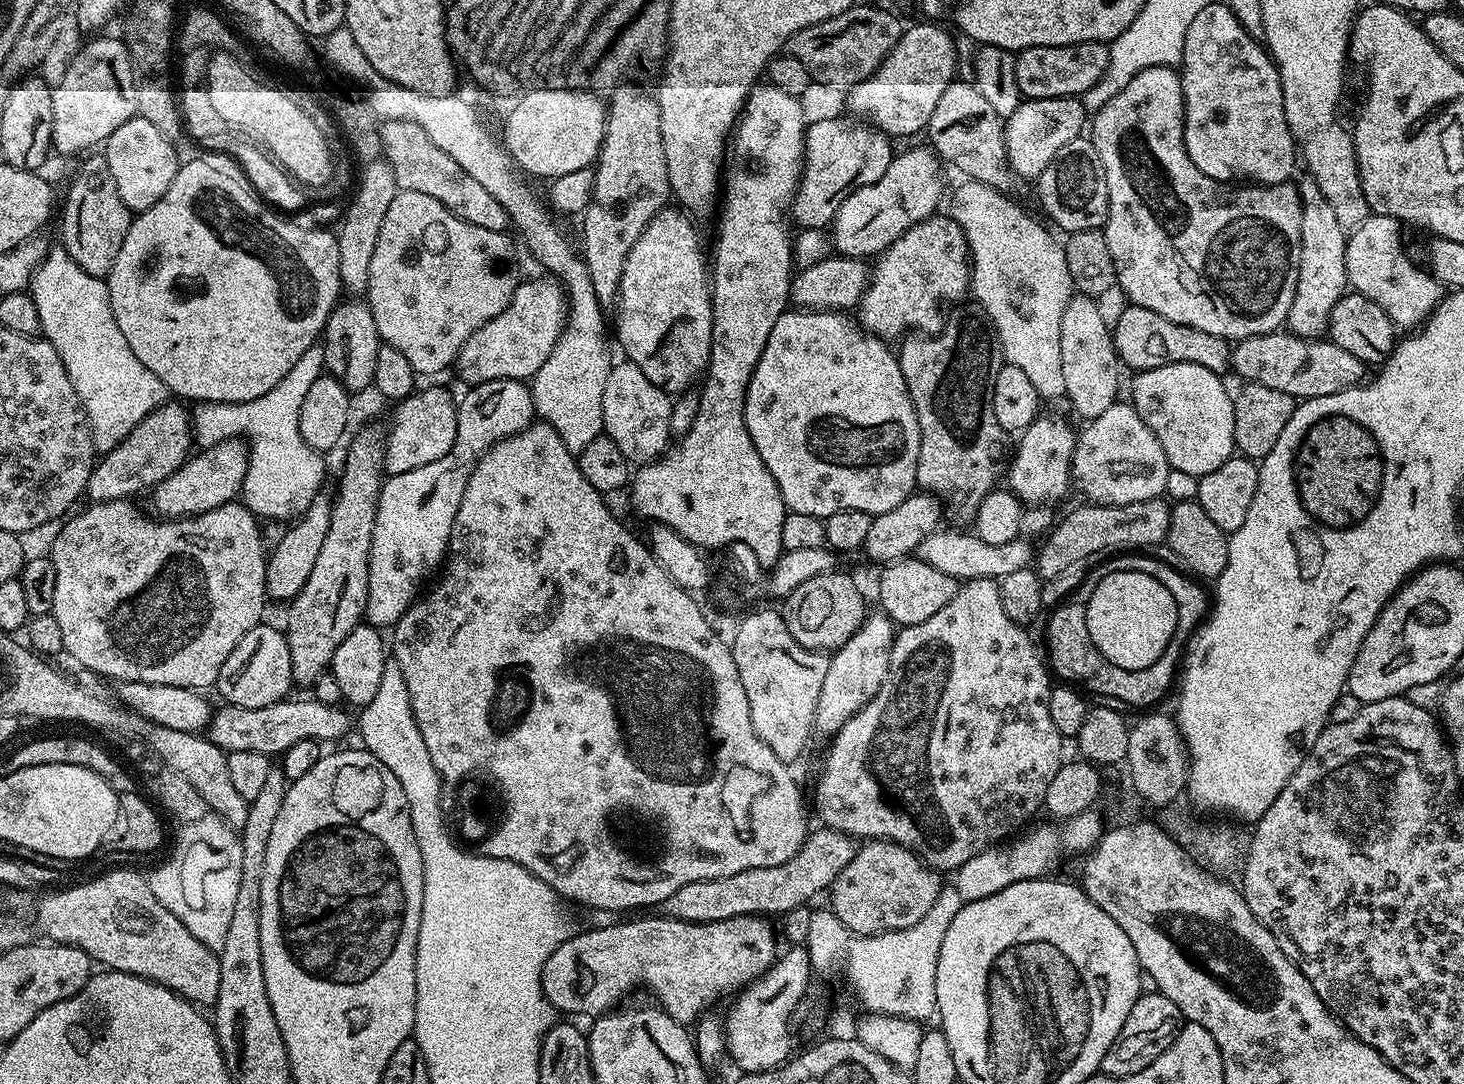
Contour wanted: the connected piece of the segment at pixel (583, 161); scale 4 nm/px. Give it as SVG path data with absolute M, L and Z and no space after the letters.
M568 88L524 92L504 120L502 142L511 162L529 177L555 178L592 168L600 155L606 119L605 101L595 98L589 91Z

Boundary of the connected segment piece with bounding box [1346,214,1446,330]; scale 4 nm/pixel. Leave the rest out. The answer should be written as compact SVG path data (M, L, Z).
M1369 214L1358 227L1351 229L1346 246L1346 274L1351 291L1361 292L1370 302L1378 302L1382 310L1391 318L1393 324L1400 330L1416 330L1431 316L1446 295L1446 288L1435 279L1431 271L1423 270L1403 252L1404 240L1400 237L1401 221L1393 216L1378 216Z

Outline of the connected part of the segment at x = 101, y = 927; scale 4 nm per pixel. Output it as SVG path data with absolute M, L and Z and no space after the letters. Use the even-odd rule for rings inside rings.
M116 868L113 872L104 872L85 884L76 884L73 888L64 888L61 892L52 892L36 904L36 928L41 937L57 944L72 944L83 950L97 965L113 972L129 972L144 980L166 986L171 992L177 992L185 1000L191 1000L197 1006L214 1006L218 1002L218 986L222 983L220 958L211 952L150 890L148 876L135 872L132 868Z

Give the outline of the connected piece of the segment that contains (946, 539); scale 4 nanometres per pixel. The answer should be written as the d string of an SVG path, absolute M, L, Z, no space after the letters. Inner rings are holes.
M937 530L931 532L916 547L915 559L934 566L934 570L942 570L942 574L952 576L958 582L965 580L996 580L1006 574L1014 574L1014 570L1029 567L1034 556L1034 548L1028 545L1029 541L1017 538L1010 542L1002 542L1002 546L990 546L990 542L982 542L971 531L944 532Z

